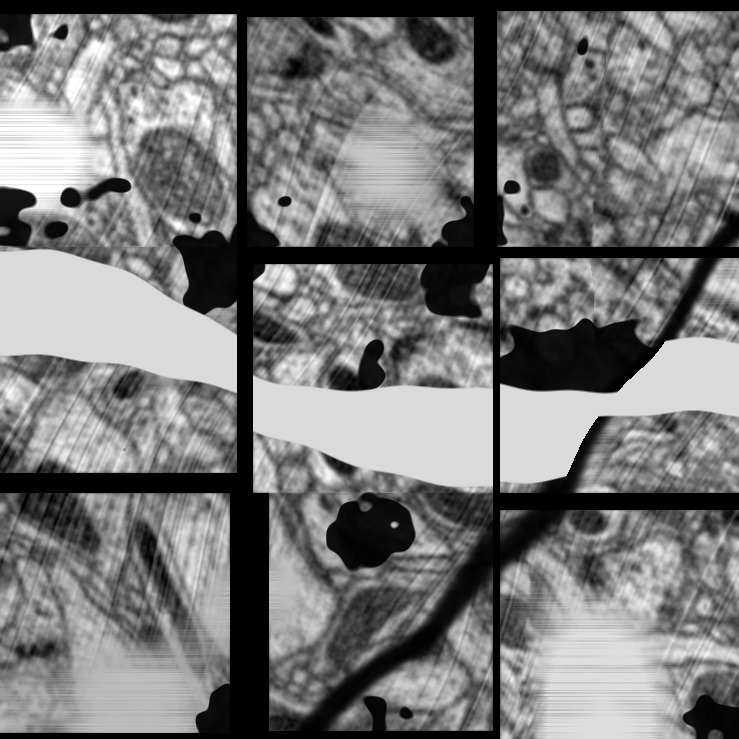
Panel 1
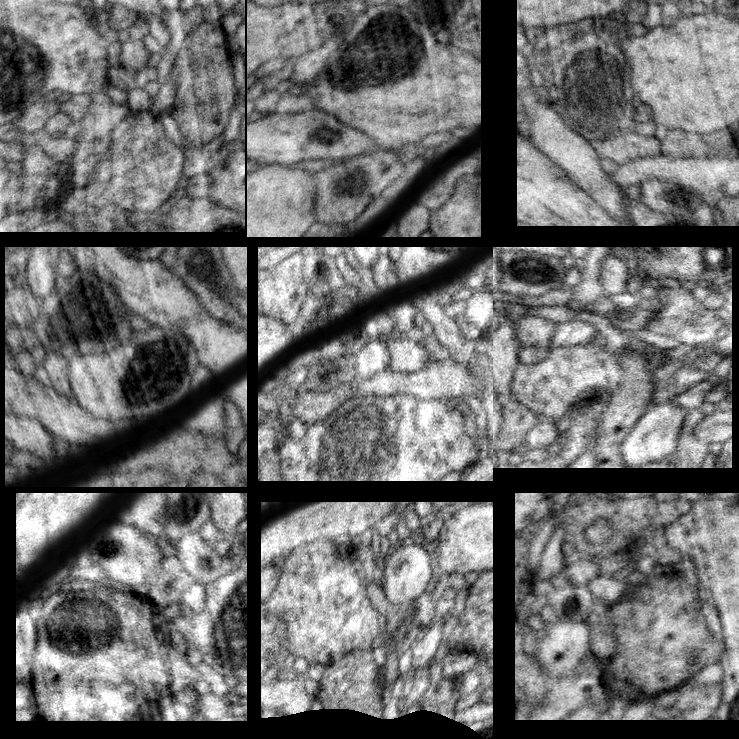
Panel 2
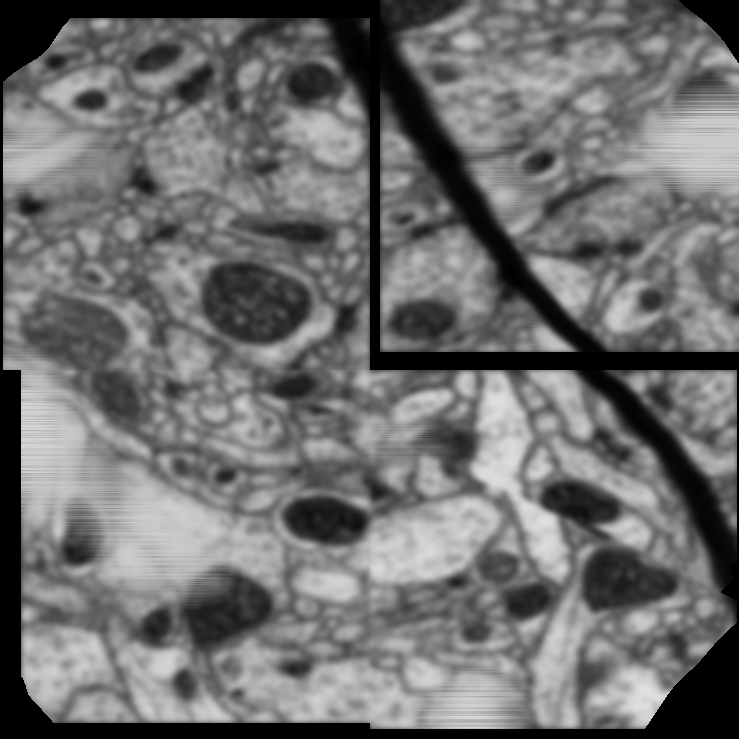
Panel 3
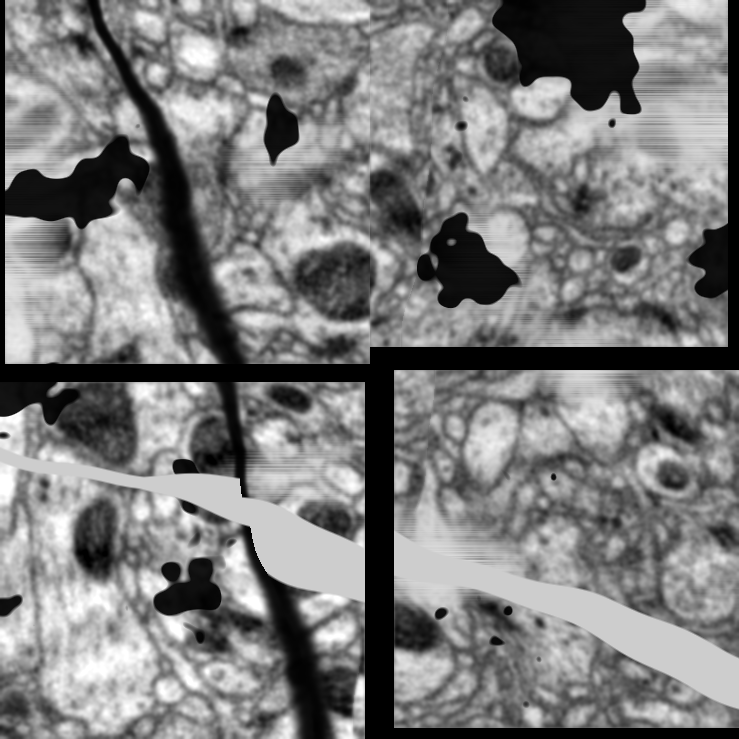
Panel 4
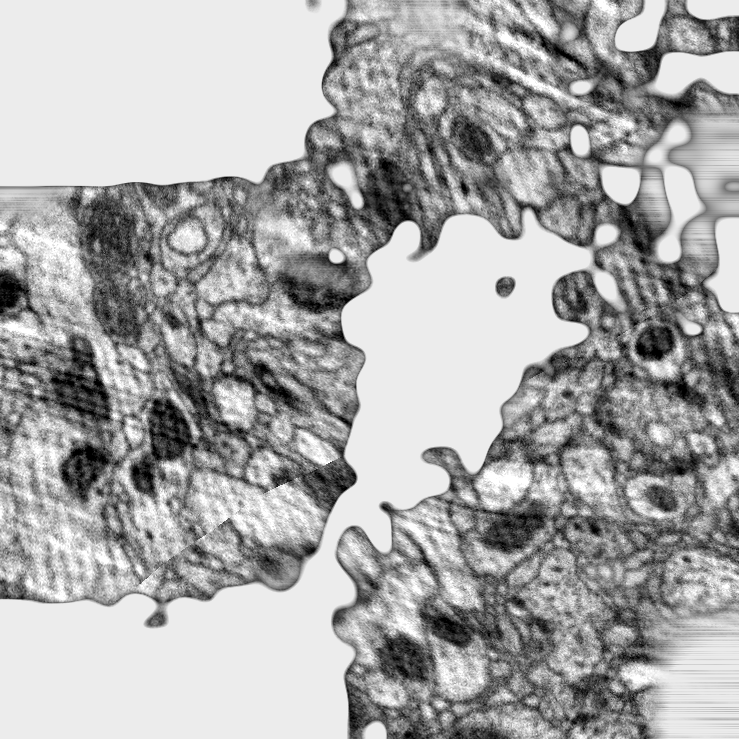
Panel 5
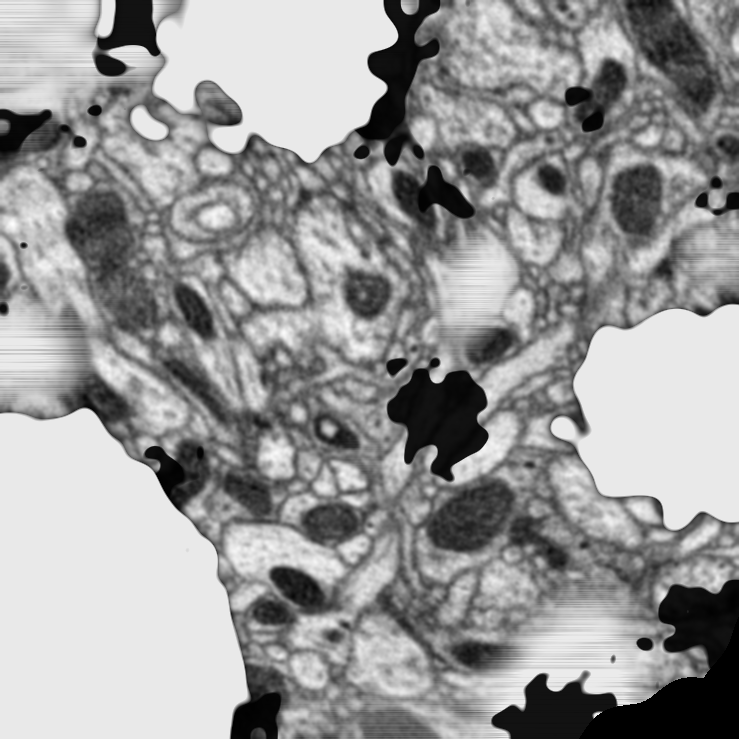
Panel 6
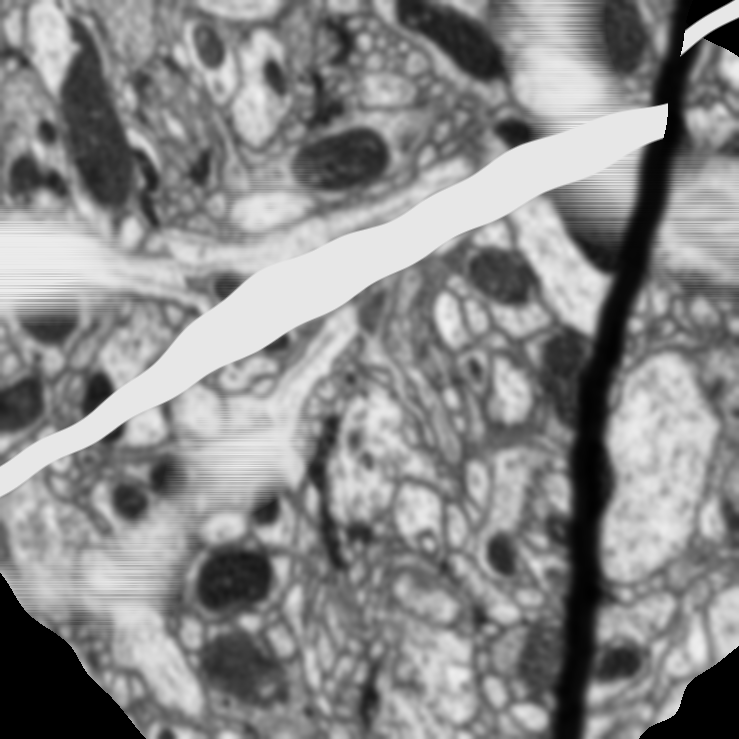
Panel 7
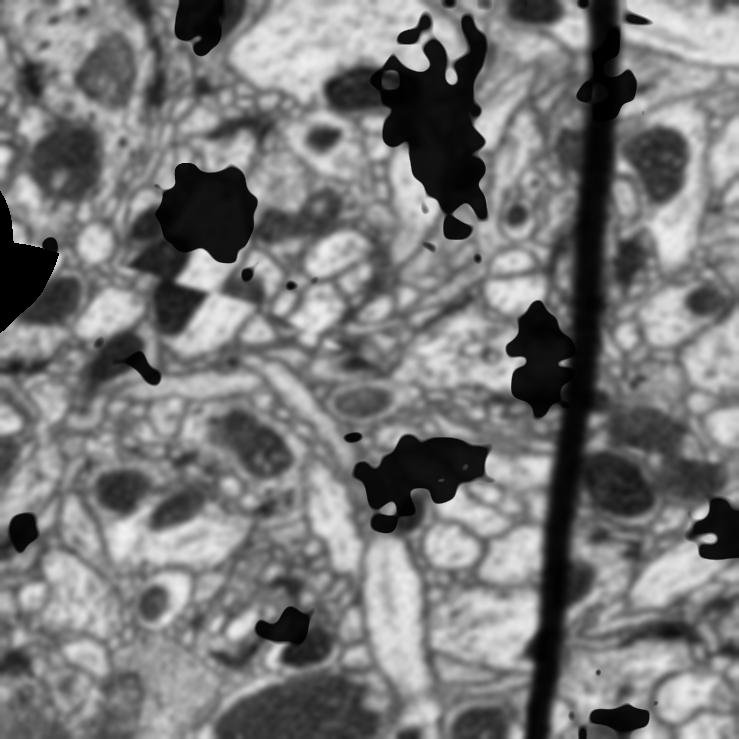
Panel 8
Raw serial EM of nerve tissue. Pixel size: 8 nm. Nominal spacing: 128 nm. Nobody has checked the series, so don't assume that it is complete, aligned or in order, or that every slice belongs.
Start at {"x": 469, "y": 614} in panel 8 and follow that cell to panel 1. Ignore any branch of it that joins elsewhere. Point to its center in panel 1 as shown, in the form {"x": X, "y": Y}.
{"x": 550, "y": 206}

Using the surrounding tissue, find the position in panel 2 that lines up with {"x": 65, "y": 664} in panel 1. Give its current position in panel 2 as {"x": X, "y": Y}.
{"x": 722, "y": 21}

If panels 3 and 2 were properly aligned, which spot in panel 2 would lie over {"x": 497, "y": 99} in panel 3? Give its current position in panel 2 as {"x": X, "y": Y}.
{"x": 653, "y": 644}

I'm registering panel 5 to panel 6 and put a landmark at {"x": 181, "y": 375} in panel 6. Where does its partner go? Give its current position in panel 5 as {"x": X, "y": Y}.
{"x": 157, "y": 362}

